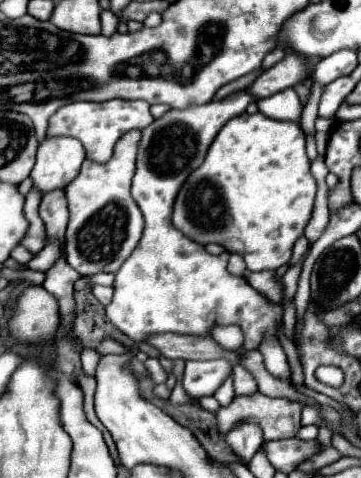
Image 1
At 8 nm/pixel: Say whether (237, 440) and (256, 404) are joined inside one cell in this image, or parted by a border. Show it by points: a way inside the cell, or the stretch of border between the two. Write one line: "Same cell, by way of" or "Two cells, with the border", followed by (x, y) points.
Two cells, with the border (224, 436), (227, 436), (229, 431), (241, 426), (243, 423), (254, 423), (261, 428), (264, 442)

